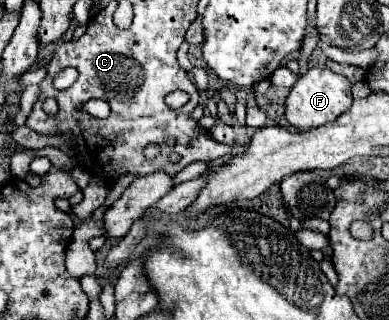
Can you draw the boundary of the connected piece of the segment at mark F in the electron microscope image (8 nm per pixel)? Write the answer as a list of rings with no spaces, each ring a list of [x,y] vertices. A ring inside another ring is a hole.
[[[314,64],[296,80],[286,96],[286,118],[302,132],[336,120],[340,112],[348,110],[348,104],[352,104],[352,82],[338,72],[332,72],[326,64]]]

